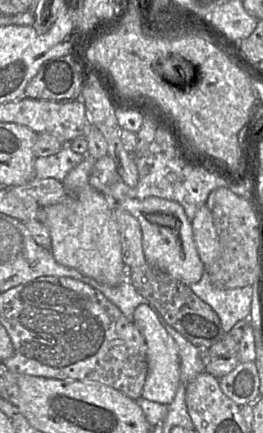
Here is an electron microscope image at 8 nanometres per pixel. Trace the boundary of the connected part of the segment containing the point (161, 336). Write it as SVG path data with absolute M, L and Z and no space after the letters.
M145 304L136 307L133 323L142 334L146 344L147 376L141 398L169 405L180 382L180 358L177 345L159 322L156 313Z

